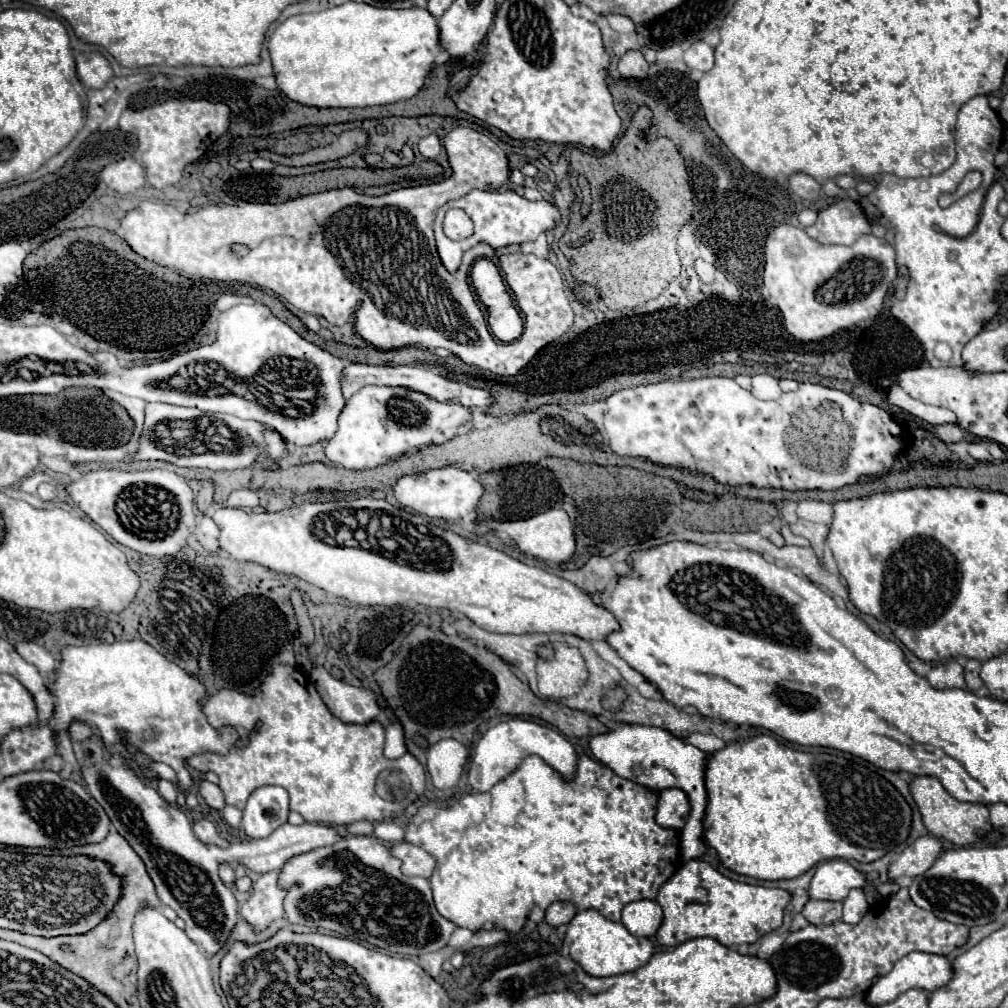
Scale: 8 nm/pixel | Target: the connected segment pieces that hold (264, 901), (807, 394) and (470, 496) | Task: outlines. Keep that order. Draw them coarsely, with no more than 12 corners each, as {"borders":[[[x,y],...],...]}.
{"borders":[[[279,872],[257,878],[239,914],[255,932],[283,918]],[[801,382],[613,392],[617,456],[719,484],[839,490],[907,446],[887,410]],[[455,466],[403,476],[395,498],[445,522],[475,512],[485,486]]]}

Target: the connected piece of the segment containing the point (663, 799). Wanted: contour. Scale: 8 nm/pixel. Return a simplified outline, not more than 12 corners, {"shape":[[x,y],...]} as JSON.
{"shape":[[683,790],[659,794],[657,824],[683,830],[691,812]]}

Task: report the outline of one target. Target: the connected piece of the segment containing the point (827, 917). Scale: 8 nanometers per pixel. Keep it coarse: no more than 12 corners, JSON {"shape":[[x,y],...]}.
{"shape":[[809,900],[803,916],[819,926],[841,920],[841,902]]}

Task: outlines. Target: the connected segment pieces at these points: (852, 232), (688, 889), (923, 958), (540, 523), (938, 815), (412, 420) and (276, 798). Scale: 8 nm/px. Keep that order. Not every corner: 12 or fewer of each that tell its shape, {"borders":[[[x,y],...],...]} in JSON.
{"borders":[[[853,200],[819,212],[805,232],[821,244],[853,244],[871,224]],[[689,860],[661,886],[655,938],[729,948],[781,926],[791,894]],[[911,952],[865,996],[881,1006],[909,988],[933,992],[953,978],[945,956]],[[563,508],[491,520],[523,554],[563,564],[575,552]],[[933,776],[911,782],[925,828],[955,846],[991,832],[983,804],[955,800]],[[409,388],[353,394],[325,454],[371,470],[449,442],[471,410]],[[281,786],[251,794],[241,826],[265,838],[287,822],[289,794]]]}

